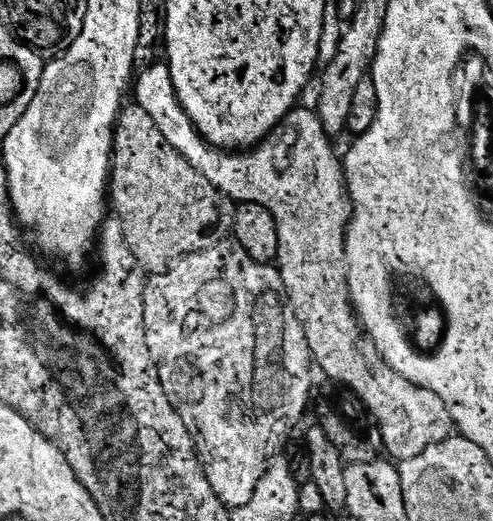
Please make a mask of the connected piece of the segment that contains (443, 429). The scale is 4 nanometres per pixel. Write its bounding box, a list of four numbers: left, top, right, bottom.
[134,63,456,463]

